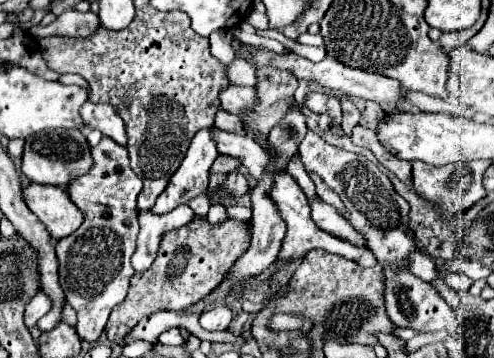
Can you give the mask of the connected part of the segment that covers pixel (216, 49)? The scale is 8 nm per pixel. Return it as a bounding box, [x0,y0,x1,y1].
[209,29,235,65]

